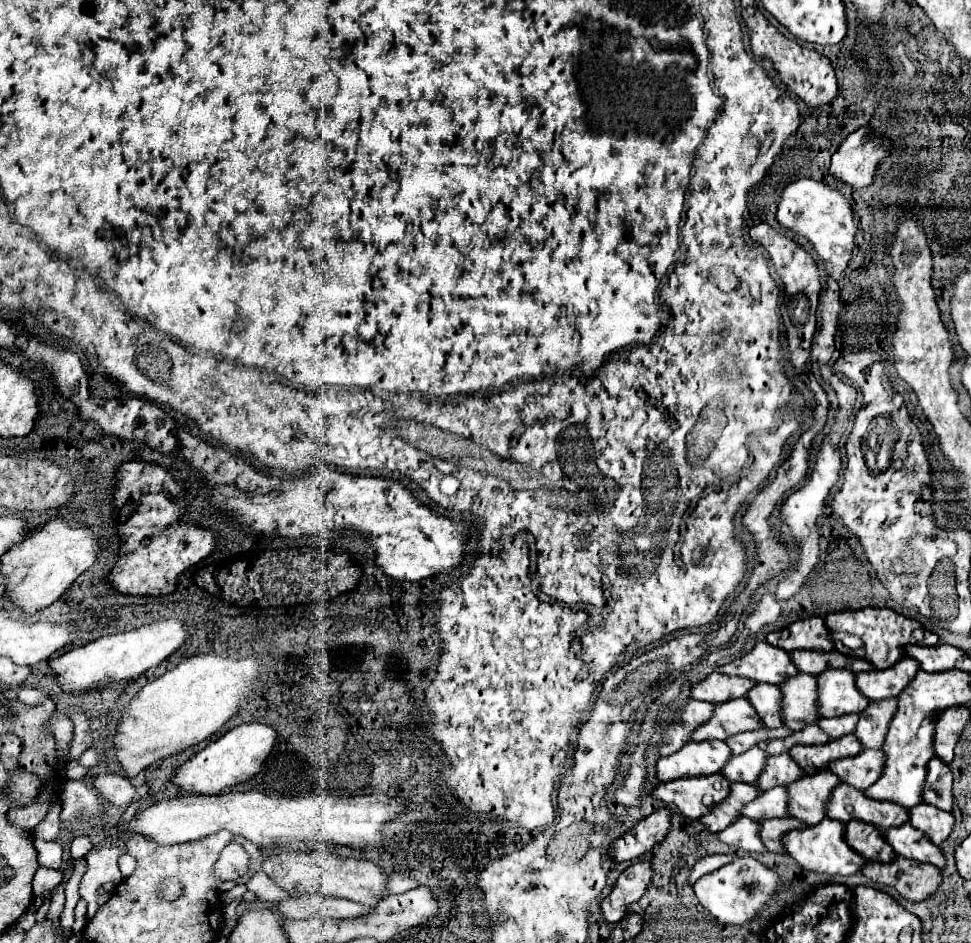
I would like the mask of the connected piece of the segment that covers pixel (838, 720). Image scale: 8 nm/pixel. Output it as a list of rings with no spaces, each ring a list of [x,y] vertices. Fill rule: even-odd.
[[[843,715],[843,717],[831,717],[831,719],[823,719],[819,721],[817,725],[831,735],[831,739],[839,739],[839,737],[845,737],[849,733],[855,731],[857,727],[857,721],[859,721],[859,715]]]

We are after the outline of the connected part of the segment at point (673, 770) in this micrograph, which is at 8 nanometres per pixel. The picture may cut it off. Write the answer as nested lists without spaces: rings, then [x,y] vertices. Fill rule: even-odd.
[[[689,741],[681,751],[657,761],[657,779],[675,781],[683,777],[701,777],[719,773],[731,759],[725,741]]]

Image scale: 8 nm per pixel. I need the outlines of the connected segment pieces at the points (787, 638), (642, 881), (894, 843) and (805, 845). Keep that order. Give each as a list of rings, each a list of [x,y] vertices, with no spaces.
[[[811,617],[797,623],[791,623],[789,627],[769,633],[767,643],[771,645],[797,645],[795,649],[815,649],[815,651],[827,651],[821,645],[833,647],[833,637],[829,627],[825,625],[823,617]]]
[[[639,861],[627,867],[617,879],[617,885],[611,895],[601,901],[603,919],[607,923],[619,923],[629,913],[629,905],[643,897],[651,883],[651,877],[653,867],[649,861]]]
[[[911,823],[885,829],[883,835],[889,841],[889,845],[895,849],[897,855],[907,857],[907,859],[915,859],[919,863],[931,863],[939,869],[945,867],[943,851],[937,845],[933,845],[923,831],[913,829]]]
[[[823,819],[819,825],[815,827],[807,827],[807,829],[795,829],[791,833],[785,835],[783,839],[785,849],[789,851],[789,855],[807,871],[813,873],[827,873],[827,875],[855,875],[859,871],[863,871],[867,859],[863,859],[861,853],[857,853],[855,849],[851,849],[845,841],[845,825],[841,821],[835,819]]]

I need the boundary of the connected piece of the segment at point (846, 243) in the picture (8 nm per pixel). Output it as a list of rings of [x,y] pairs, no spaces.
[[[799,179],[799,181],[787,185],[781,195],[781,201],[779,201],[777,221],[783,227],[807,237],[813,243],[819,257],[825,263],[829,263],[831,277],[839,279],[839,275],[847,269],[847,263],[849,263],[853,247],[855,247],[857,219],[855,219],[849,199],[837,187],[831,187],[831,185],[815,181],[815,179]]]

